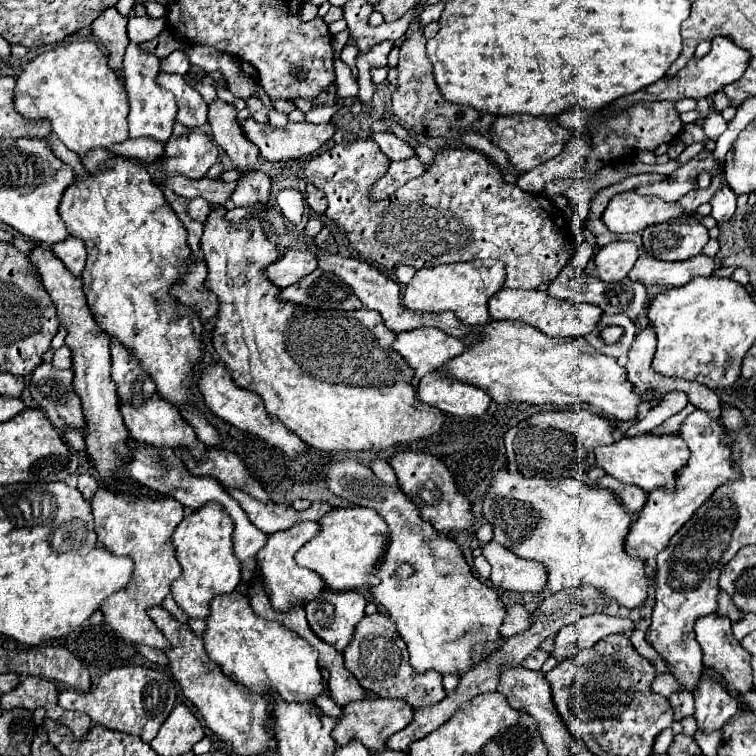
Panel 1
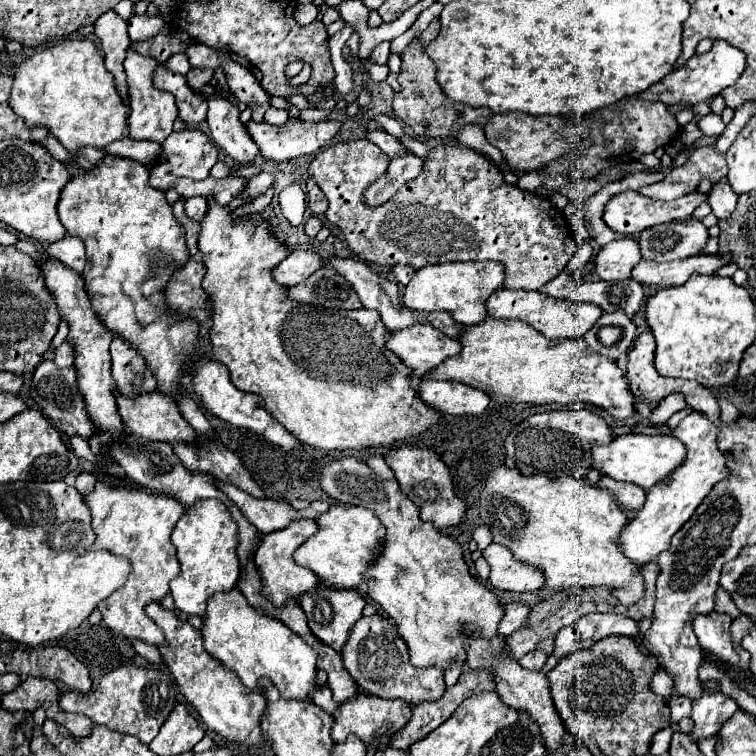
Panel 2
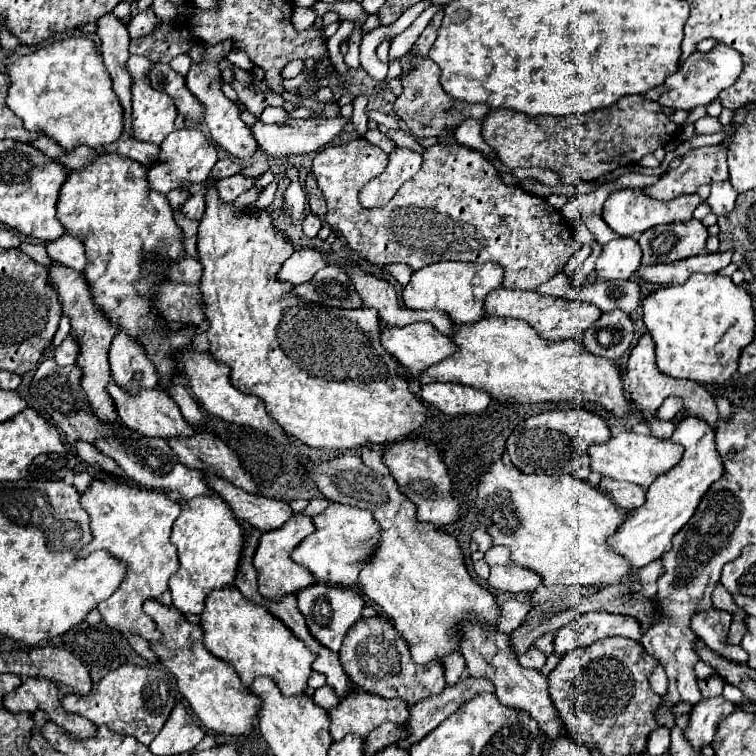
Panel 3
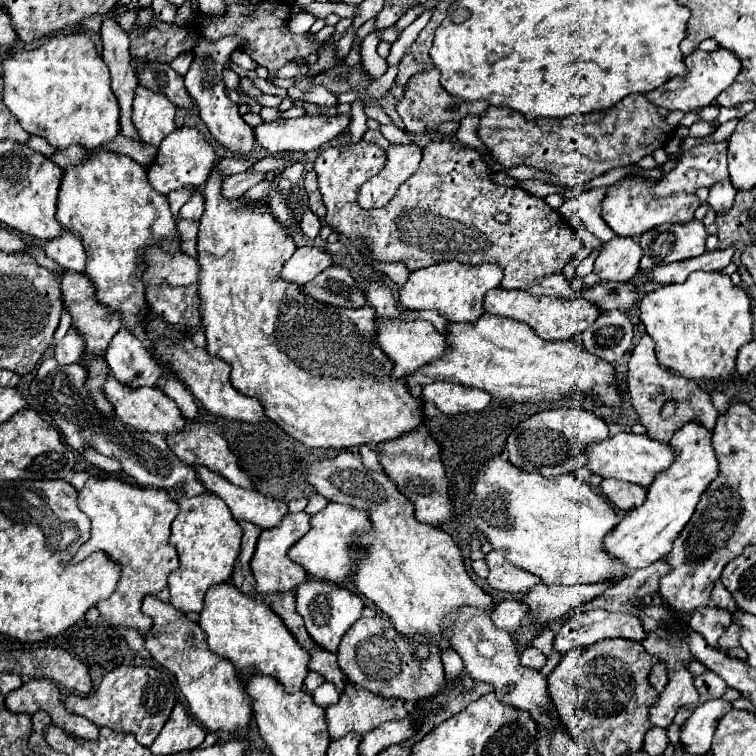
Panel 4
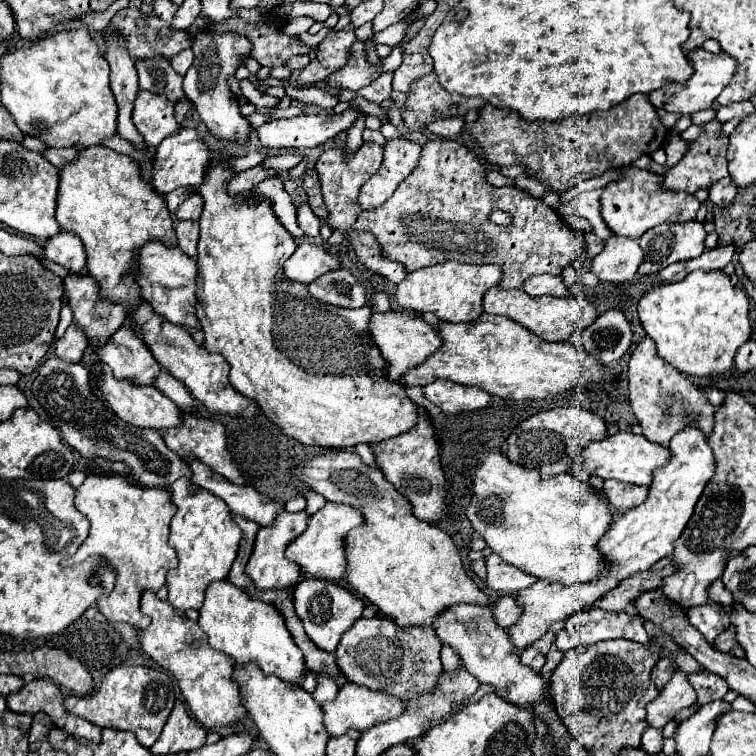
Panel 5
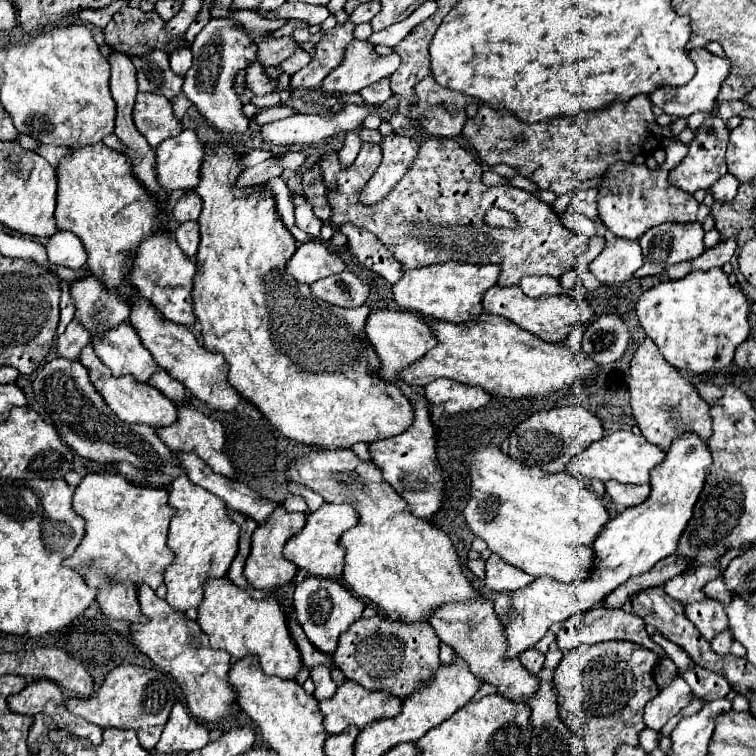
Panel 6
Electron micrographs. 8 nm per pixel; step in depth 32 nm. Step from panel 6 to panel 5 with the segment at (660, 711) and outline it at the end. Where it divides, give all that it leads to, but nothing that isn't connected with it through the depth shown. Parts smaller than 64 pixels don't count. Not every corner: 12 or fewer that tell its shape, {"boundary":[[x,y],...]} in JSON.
{"boundary":[[674,666],[670,682],[646,708],[664,728],[680,708],[696,704],[688,674]]}

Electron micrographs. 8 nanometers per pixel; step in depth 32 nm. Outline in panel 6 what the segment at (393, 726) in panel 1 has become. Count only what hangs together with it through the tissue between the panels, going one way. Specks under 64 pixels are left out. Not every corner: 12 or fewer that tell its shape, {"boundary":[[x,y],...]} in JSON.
{"boundary":[[346,680],[320,702],[326,732],[398,716],[402,700]]}

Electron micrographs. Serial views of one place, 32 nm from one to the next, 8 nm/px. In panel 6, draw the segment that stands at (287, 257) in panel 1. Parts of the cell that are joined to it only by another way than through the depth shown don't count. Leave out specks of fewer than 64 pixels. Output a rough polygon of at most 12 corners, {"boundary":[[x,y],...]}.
{"boundary":[[322,242],[300,244],[286,272],[304,284],[338,274],[344,262]]}

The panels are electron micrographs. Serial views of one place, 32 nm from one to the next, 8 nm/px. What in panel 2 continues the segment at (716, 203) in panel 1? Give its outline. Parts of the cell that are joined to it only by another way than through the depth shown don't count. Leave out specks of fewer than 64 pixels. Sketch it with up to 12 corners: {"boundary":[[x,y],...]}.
{"boundary":[[726,180],[712,186],[708,204],[718,220],[730,218],[738,194]]}

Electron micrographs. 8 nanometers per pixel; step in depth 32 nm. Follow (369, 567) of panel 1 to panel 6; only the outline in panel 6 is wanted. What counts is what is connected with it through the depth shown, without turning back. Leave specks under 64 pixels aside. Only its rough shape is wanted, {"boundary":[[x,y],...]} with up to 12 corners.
{"boundary":[[324,504],[288,540],[284,558],[316,578],[340,580],[340,536],[350,504]]}

